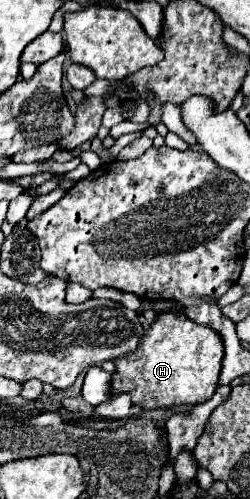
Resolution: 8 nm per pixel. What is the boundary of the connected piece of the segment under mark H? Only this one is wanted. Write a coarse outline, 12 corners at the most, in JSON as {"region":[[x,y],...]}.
{"region":[[160,313],[114,361],[112,397],[142,409],[204,403],[222,339]]}

